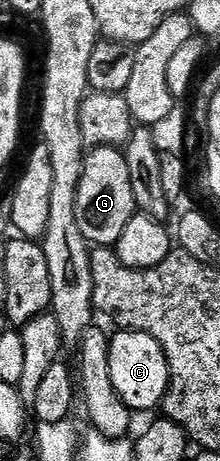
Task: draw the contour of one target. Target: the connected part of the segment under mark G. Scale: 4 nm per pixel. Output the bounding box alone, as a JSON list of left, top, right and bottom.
[77,147,137,248]

